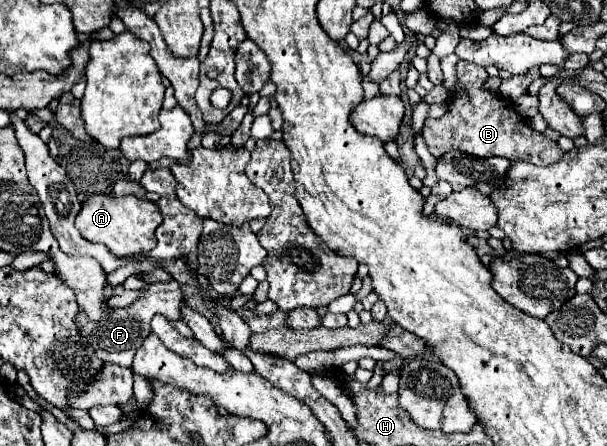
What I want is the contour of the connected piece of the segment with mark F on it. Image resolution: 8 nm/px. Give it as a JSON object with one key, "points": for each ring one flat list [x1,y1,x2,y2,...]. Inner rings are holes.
{"points":[[163,281,163,283,151,283,141,289,143,293,133,301,129,307,115,307,109,309,109,315,103,317,99,323,89,321,89,317,83,313,83,309,77,313,75,323,79,325,81,337,87,339,93,345,95,355,103,363,115,363,121,367,131,367,135,351,143,345,143,341,151,333,150,321,153,315,163,315,169,321,181,319,181,303,183,303,183,293,177,281]]}

